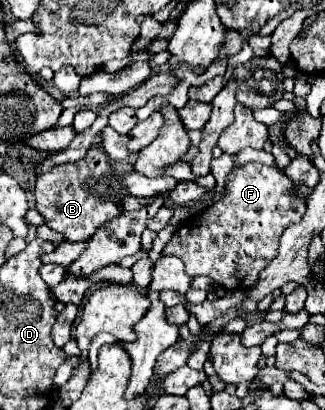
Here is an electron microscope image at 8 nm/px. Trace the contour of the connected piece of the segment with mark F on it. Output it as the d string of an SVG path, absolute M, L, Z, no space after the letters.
M247 163L247 165L243 165L241 169L233 169L233 171L227 175L227 191L229 191L229 195L225 195L223 199L219 199L219 201L213 203L211 207L203 209L199 215L193 215L193 217L187 221L187 225L183 225L183 231L181 231L181 233L177 231L177 233L171 237L171 241L165 245L162 254L181 257L181 261L185 263L185 271L187 271L187 275L191 275L191 277L205 275L205 277L209 277L211 281L215 281L217 285L221 285L221 287L225 287L225 289L231 289L231 291L237 291L237 289L251 289L251 287L257 283L259 273L277 257L277 253L279 253L279 239L281 239L283 231L287 229L289 223L295 223L295 221L301 219L301 215L303 215L305 209L307 209L307 201L301 199L301 197L297 197L297 193L293 191L293 181L291 181L281 169L269 167L269 165L261 165L261 163Z

